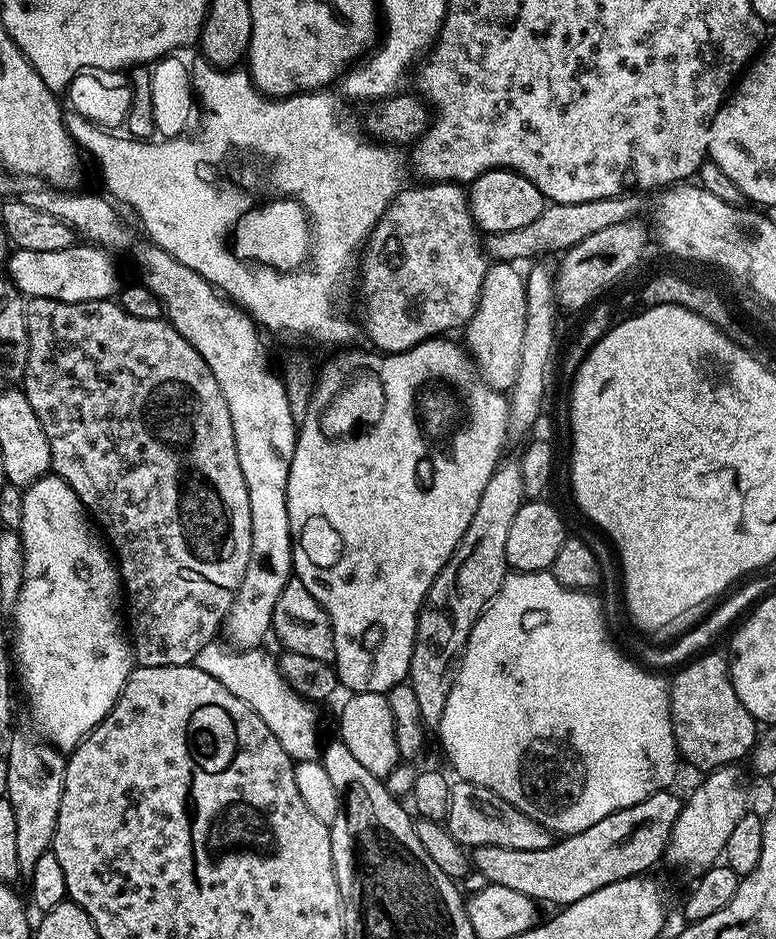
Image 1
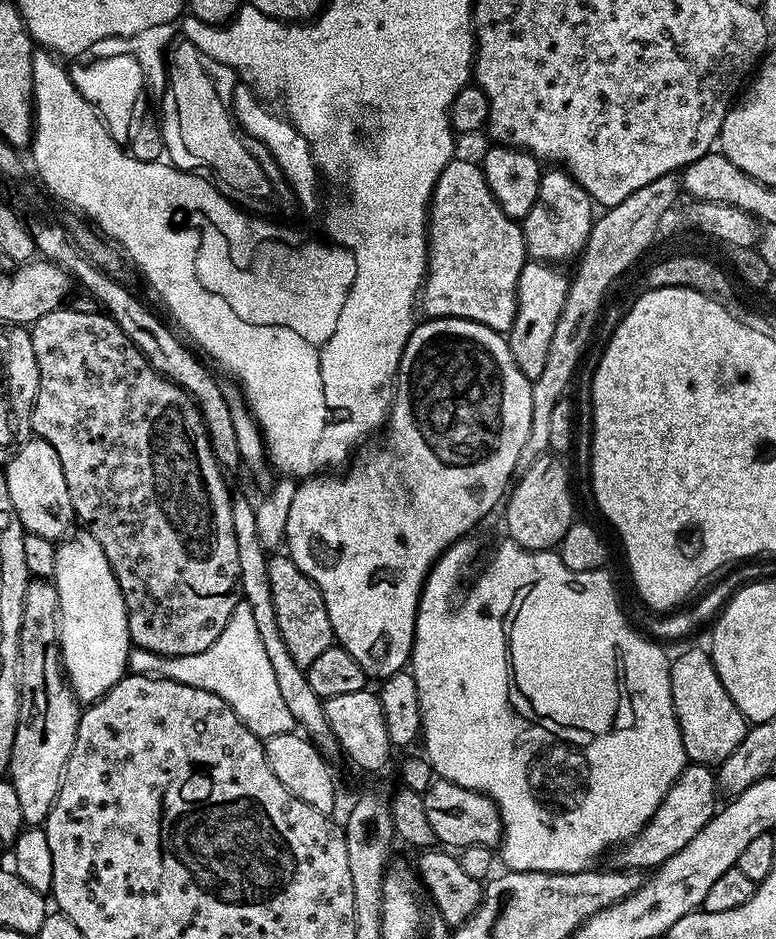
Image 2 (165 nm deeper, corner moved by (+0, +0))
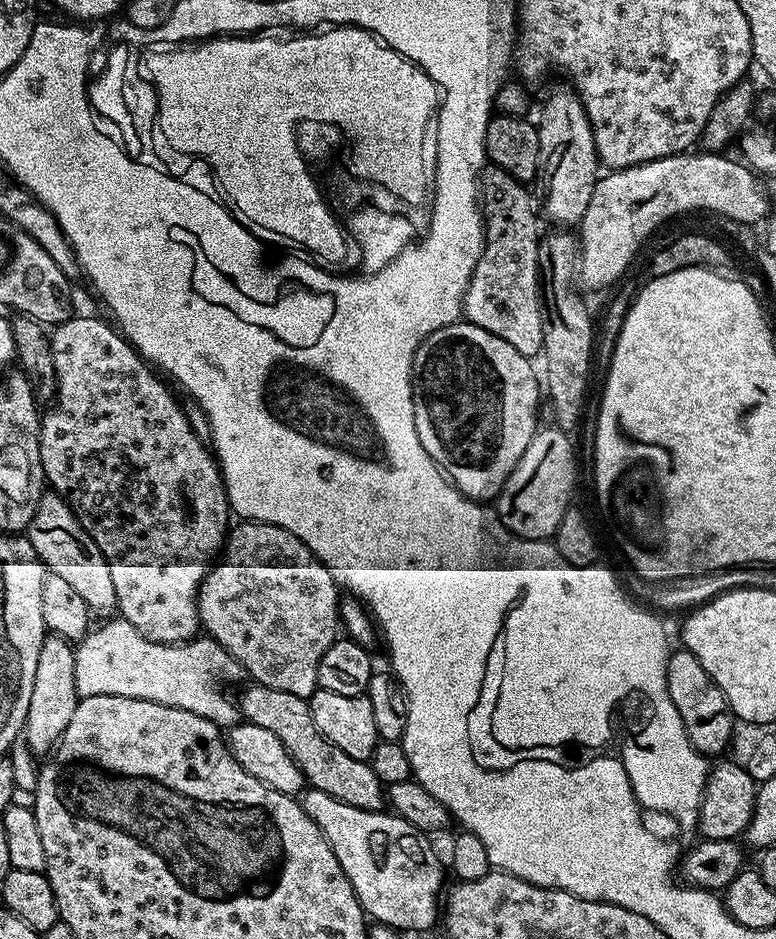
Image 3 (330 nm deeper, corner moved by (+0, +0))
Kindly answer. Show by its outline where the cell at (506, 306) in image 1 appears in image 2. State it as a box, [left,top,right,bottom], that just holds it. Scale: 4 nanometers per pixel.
[506,259,569,381]

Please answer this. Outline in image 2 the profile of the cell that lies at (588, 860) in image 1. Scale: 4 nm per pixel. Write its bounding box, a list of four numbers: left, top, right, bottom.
[615,763,718,870]

